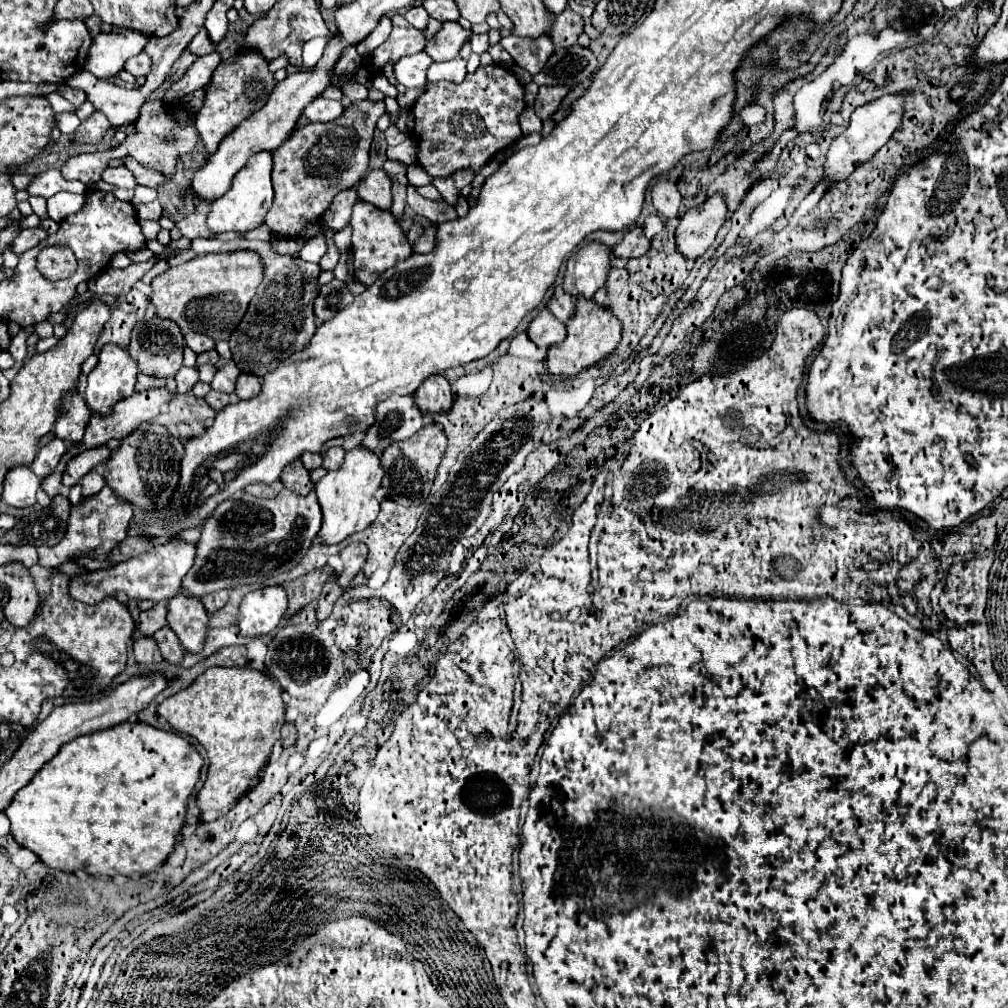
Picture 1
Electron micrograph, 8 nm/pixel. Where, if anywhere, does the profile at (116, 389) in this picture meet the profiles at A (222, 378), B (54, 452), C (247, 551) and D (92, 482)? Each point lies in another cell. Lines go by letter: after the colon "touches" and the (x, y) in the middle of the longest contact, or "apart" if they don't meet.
A: apart
B: apart
C: apart
D: apart

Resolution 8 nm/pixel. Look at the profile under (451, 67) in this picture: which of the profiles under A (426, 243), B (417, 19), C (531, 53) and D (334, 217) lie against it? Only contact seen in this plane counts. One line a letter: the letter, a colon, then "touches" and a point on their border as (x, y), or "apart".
A: apart
B: apart
C: apart
D: apart

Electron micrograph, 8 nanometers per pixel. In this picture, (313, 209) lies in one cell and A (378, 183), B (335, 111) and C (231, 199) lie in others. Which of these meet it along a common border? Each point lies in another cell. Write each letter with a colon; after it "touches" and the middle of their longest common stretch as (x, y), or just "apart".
A: touches (362, 178)
B: touches (324, 122)
C: touches (272, 186)

